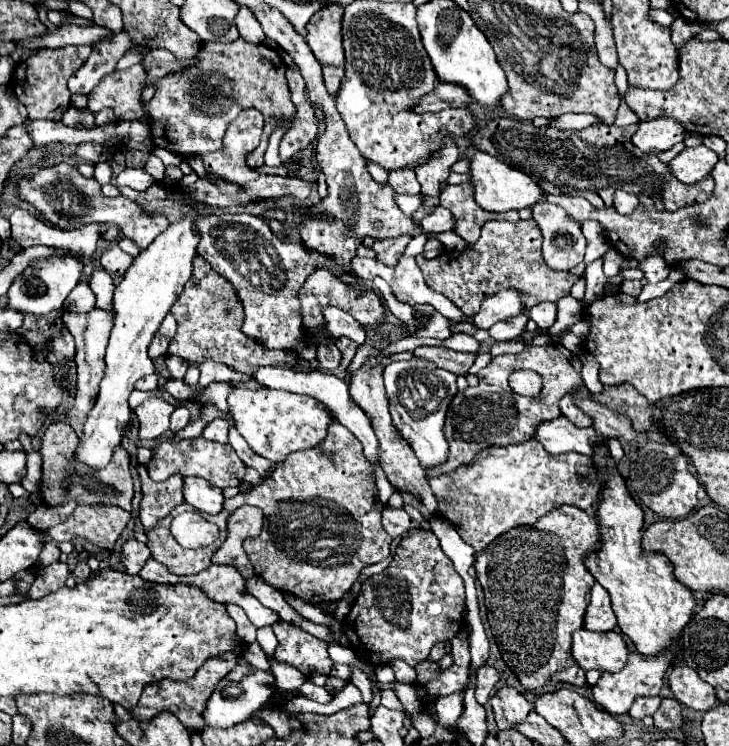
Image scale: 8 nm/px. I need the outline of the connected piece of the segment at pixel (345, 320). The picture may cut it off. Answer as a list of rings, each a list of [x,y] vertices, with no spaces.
[[[326,307],[326,309],[324,309],[324,317],[326,317],[326,331],[328,331],[330,335],[320,335],[320,337],[316,337],[314,341],[316,341],[318,345],[326,345],[326,343],[330,343],[330,341],[334,341],[334,339],[338,339],[338,337],[348,337],[348,339],[356,341],[358,345],[362,345],[362,343],[366,341],[364,329],[360,327],[360,323],[358,323],[352,315],[340,311],[340,309],[336,309],[336,307]]]

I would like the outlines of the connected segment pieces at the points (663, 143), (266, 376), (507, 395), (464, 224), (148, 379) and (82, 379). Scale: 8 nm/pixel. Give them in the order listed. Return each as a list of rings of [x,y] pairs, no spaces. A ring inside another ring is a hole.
[[[658,117],[656,121],[642,121],[632,143],[644,153],[660,153],[676,143],[682,143],[686,135],[684,125],[680,121],[672,121],[672,117]]]
[[[260,367],[256,373],[254,373],[254,379],[270,389],[282,389],[282,391],[290,391],[290,393],[300,393],[300,395],[310,395],[314,399],[318,399],[320,403],[324,403],[332,417],[346,425],[358,439],[360,443],[364,445],[364,455],[366,459],[370,461],[378,461],[378,439],[372,431],[372,425],[370,425],[370,419],[366,417],[366,413],[360,409],[360,405],[356,405],[348,393],[348,385],[344,383],[344,379],[336,379],[334,373],[328,373],[328,371],[294,371],[294,369],[284,369],[284,367]]]
[[[546,343],[542,347],[528,347],[516,355],[502,355],[494,357],[480,373],[478,373],[478,387],[468,387],[466,391],[458,391],[448,407],[446,415],[446,439],[450,443],[448,461],[436,469],[438,473],[450,473],[460,465],[472,463],[476,453],[490,445],[512,445],[528,441],[538,423],[560,417],[558,401],[576,385],[582,385],[580,377],[580,359],[568,351],[560,343]],[[518,369],[532,369],[542,377],[542,391],[540,399],[522,397],[508,387],[508,375]]]
[[[462,183],[462,185],[446,185],[444,191],[440,193],[440,205],[452,211],[454,217],[454,231],[466,239],[470,245],[478,241],[480,229],[486,221],[490,219],[502,219],[502,221],[520,221],[518,211],[508,211],[508,213],[490,213],[484,211],[476,205],[472,197],[472,185]]]
[[[156,373],[146,375],[144,379],[139,379],[135,383],[134,388],[138,391],[151,391],[159,388],[158,375]]]
[[[94,309],[86,315],[78,315],[78,313],[70,313],[70,311],[62,311],[61,319],[66,323],[68,331],[72,333],[74,341],[76,341],[76,399],[74,405],[82,415],[88,415],[92,411],[92,405],[96,403],[96,393],[99,392],[100,381],[104,375],[104,351],[108,345],[108,337],[110,337],[110,329],[112,329],[112,315],[102,311],[102,309]]]

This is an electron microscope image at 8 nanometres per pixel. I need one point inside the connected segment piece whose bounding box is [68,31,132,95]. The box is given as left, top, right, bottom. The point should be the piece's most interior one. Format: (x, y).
(105, 55)

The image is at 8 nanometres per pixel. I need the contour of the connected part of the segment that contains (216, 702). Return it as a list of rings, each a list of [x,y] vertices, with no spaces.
[[[240,659],[240,665],[232,669],[214,689],[212,697],[208,699],[208,705],[204,709],[204,721],[208,727],[218,727],[218,729],[230,729],[246,721],[254,711],[266,705],[268,697],[274,693],[276,681],[272,673],[264,673],[260,669],[254,669],[252,665],[246,663],[246,659]]]

